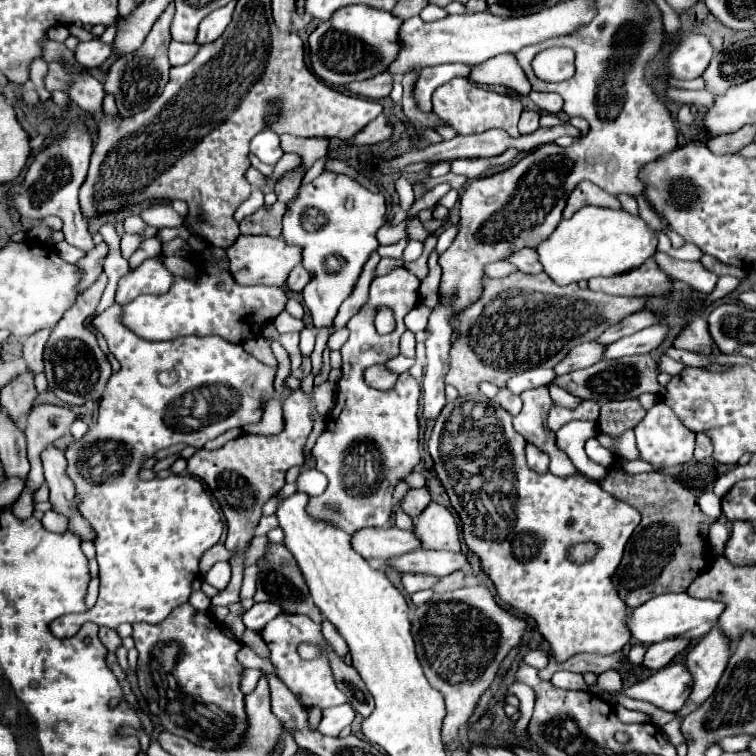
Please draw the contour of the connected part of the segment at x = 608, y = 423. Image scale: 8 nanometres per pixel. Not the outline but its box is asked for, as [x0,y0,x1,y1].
[598,399,644,439]

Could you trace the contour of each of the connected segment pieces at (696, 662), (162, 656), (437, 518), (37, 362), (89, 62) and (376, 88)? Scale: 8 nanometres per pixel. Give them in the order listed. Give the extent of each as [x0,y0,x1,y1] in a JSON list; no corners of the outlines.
[[682,627,732,705],[117,603,248,751],[414,501,460,551],[24,329,50,373],[74,39,112,69],[346,73,392,99]]

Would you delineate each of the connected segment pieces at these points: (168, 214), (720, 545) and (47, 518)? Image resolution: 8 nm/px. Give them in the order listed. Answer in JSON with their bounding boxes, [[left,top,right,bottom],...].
[[140,203,184,229],[708,521,728,555],[42,511,68,531]]

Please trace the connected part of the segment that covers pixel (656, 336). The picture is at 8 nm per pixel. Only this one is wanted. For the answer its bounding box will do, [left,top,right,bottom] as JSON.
[602,325,668,359]

